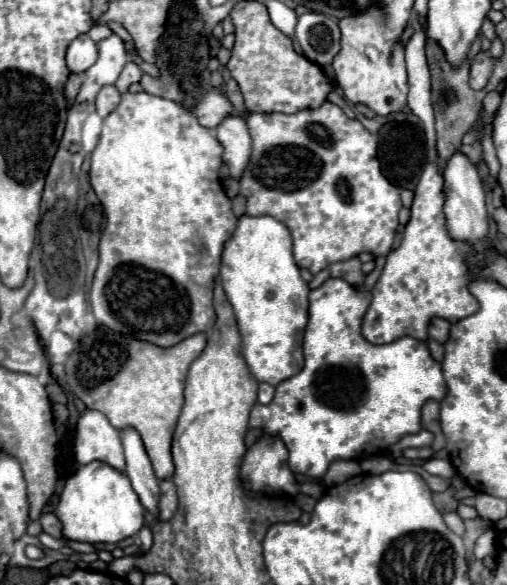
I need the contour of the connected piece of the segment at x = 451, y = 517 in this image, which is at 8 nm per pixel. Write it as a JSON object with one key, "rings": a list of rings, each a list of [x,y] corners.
{"rings":[[[444,512],[444,522],[446,522],[446,526],[452,530],[452,532],[456,532],[458,536],[462,536],[464,534],[464,520],[458,516],[458,512]]]}

